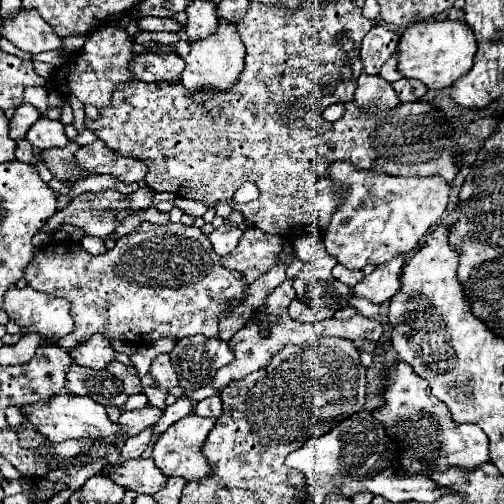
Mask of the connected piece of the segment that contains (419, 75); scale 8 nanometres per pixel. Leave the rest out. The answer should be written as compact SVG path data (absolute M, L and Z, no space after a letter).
M424 19L408 25L402 33L398 41L398 71L404 77L422 81L428 89L444 89L472 69L474 55L476 37L464 21Z

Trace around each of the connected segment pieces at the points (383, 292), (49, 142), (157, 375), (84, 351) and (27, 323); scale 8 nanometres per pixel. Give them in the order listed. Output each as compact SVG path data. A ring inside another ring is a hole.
M404 255L378 265L370 275L366 275L352 289L354 297L364 297L364 299L370 299L372 303L388 301L400 289L398 277L400 277L402 265L404 265Z
M48 117L38 119L30 131L26 133L26 139L36 149L50 149L50 147L64 147L68 145L68 137L64 135L64 125L60 121L52 121Z
M162 353L158 355L154 361L152 361L152 367L150 367L150 375L156 379L158 387L162 389L172 389L178 385L178 377L176 377L176 371L172 367L172 361L170 361L170 355L168 353Z
M92 335L88 341L78 343L70 355L76 365L84 365L90 369L104 369L114 359L114 349L104 335Z
M12 287L4 297L4 311L12 321L16 321L24 333L38 333L44 341L50 341L54 345L54 339L60 339L62 335L70 335L74 331L74 319L70 315L70 303L66 299L34 291L32 287Z

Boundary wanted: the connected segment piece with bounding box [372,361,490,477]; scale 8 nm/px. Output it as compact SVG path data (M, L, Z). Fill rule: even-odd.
M398 361L384 371L384 403L372 411L374 419L384 425L388 435L400 445L398 467L400 475L430 475L432 471L446 471L450 467L462 467L472 471L484 463L490 463L488 457L488 437L484 431L472 423L456 423L448 407L438 401L426 379L418 377L412 367L404 361Z

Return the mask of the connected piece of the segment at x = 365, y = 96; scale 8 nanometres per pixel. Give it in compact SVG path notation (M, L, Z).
M364 70L357 79L354 101L367 113L392 109L401 103L390 83L380 75L369 75Z

